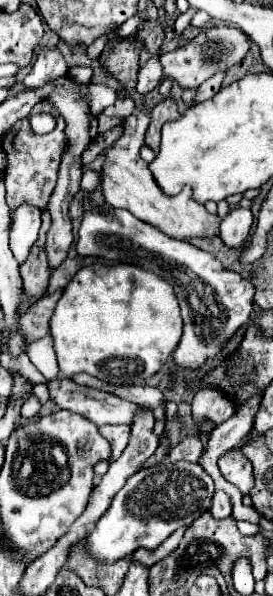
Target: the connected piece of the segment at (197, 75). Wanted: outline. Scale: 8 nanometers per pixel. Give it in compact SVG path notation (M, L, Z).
M211 23L207 27L201 27L199 35L191 39L187 45L161 55L163 73L165 77L177 81L183 89L197 89L203 81L213 77L217 71L227 71L229 67L241 63L249 47L251 47L251 39L241 29L223 23Z

